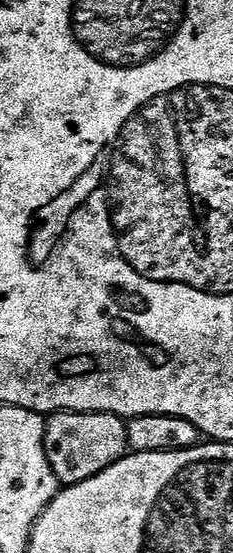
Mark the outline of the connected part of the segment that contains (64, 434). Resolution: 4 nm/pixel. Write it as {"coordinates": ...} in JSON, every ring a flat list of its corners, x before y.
{"coordinates":[[54,411,45,420,45,452,58,484,74,487,115,465,129,451,126,420,102,411]]}

